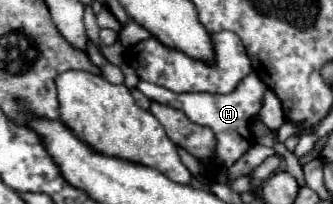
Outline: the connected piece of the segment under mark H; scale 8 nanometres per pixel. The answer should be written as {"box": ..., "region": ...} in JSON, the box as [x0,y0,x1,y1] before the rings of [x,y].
{"box":[136,72,264,184],"region":[[[252,72],[250,76],[246,76],[236,90],[232,90],[230,94],[176,94],[172,90],[166,90],[162,86],[156,86],[152,82],[140,80],[136,86],[144,96],[148,96],[152,102],[160,102],[166,104],[170,108],[182,110],[192,122],[202,124],[202,126],[210,126],[216,134],[218,146],[216,146],[216,158],[214,164],[220,166],[218,172],[218,182],[226,184],[226,170],[248,152],[248,148],[252,146],[252,130],[250,130],[250,122],[252,118],[256,118],[256,114],[260,112],[262,106],[262,98],[264,98],[264,82],[260,82],[260,78]]]}

